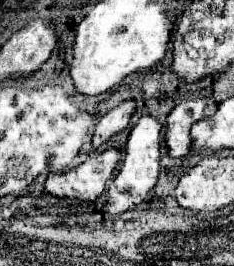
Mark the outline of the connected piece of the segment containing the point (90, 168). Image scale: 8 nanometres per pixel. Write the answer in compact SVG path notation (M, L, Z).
M116 149L98 153L96 159L88 159L68 173L50 173L44 191L58 199L78 199L86 203L96 201L104 193L106 181L112 177L118 161L120 151Z

